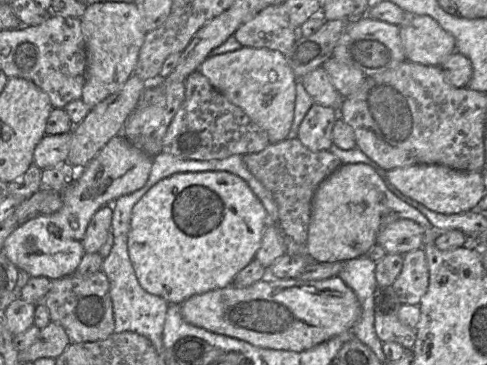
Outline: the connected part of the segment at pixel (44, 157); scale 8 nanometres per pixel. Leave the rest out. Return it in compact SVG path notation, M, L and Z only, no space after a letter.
M72 131L56 135L45 134L35 147L33 164L44 170L67 162L71 141Z

